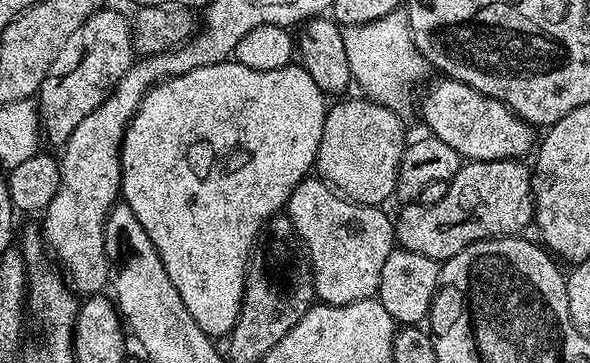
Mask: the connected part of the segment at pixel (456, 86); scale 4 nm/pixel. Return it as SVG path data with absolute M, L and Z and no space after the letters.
M445 77L444 82L436 82L424 98L424 120L428 124L431 137L450 144L461 159L474 162L486 160L506 160L515 158L524 160L533 153L538 142L537 131L526 120L522 120L504 104L486 96L470 84Z

